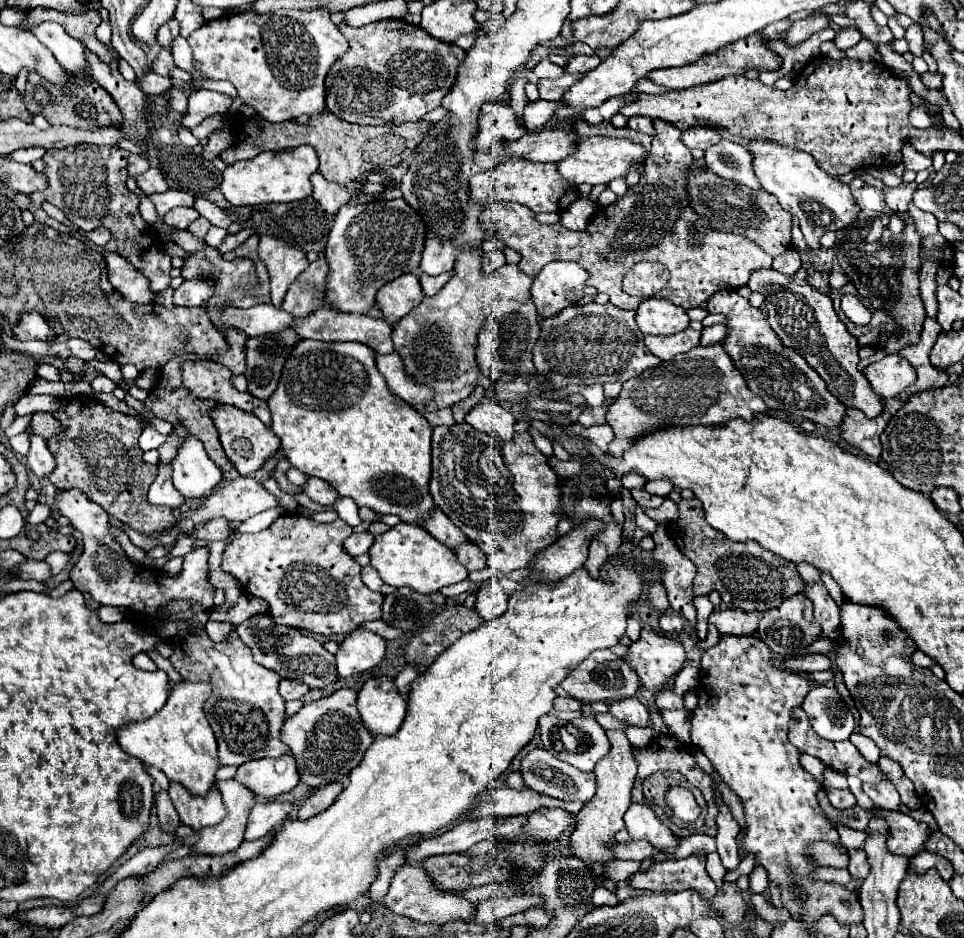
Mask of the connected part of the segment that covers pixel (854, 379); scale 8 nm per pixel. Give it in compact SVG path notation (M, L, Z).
M767 268L751 274L747 286L765 296L767 320L771 328L777 332L777 336L785 346L797 350L807 360L807 364L825 380L827 390L835 394L835 398L839 398L847 408L855 406L863 410L869 418L879 416L879 412L883 412L883 404L879 396L871 390L871 384L867 382L863 372L857 368L859 362L857 338L849 334L845 324L837 318L831 298L811 288L805 282L805 276L807 272L799 270L795 278L789 280L787 276L775 272L773 268Z

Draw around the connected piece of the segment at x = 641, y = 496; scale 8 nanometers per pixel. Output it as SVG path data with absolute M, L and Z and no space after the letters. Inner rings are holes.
M631 490L631 494L633 494L635 502L637 502L639 506L643 506L643 508L657 508L657 506L661 506L663 500L665 500L663 496L653 496L653 494L645 492L645 490Z

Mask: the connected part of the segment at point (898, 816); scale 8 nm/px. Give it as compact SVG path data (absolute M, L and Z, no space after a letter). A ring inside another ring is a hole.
M875 808L876 816L885 818L889 827L887 848L897 856L915 856L923 850L923 842L929 836L929 828L923 822L913 820L909 814L897 810L884 810ZM897 828L897 830L895 830Z

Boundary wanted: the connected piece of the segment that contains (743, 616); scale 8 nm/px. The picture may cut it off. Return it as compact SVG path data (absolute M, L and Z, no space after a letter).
M717 610L709 616L709 624L715 624L719 634L735 634L735 636L745 636L753 634L755 626L759 624L759 614L761 612L739 612L739 610Z

